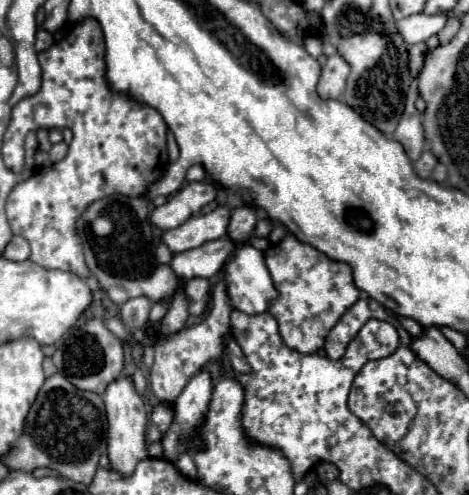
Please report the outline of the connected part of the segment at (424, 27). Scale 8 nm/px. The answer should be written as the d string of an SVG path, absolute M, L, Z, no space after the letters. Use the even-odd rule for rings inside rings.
M418 13L396 21L396 31L404 39L404 43L422 43L428 37L436 35L444 27L444 23L446 23L444 15Z

